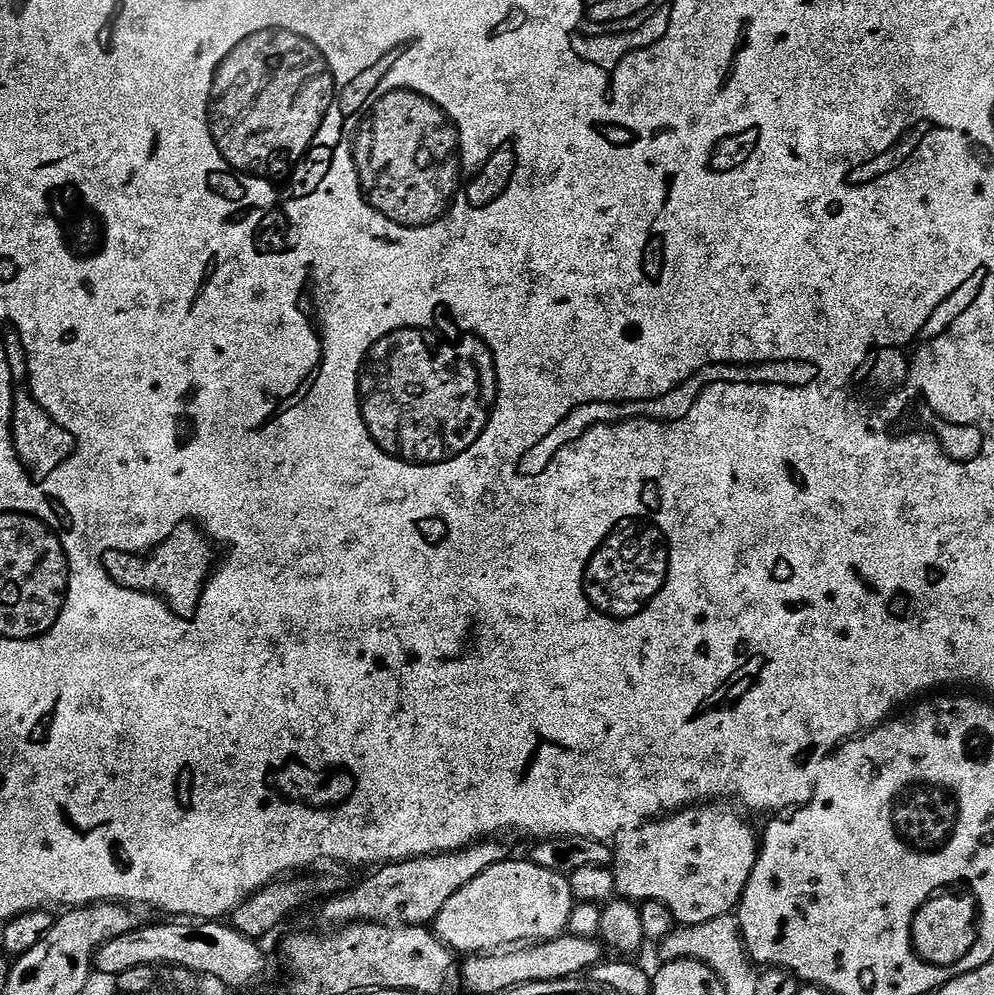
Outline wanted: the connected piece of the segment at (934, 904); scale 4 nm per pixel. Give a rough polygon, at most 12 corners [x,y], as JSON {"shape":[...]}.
{"shape":[[931,895],[912,918],[919,959],[953,967],[976,941],[978,908]]}

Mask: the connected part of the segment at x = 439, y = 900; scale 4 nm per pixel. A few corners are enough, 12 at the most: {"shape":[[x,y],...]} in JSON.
{"shape":[[492,842],[377,867],[324,920],[418,924],[498,863]]}

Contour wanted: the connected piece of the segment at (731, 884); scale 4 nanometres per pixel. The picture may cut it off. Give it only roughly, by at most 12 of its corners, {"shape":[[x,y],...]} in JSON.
{"shape":[[728,804],[614,844],[617,893],[680,926],[735,913],[758,836]]}

